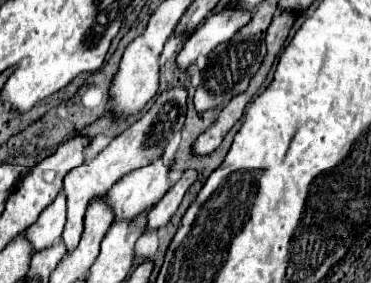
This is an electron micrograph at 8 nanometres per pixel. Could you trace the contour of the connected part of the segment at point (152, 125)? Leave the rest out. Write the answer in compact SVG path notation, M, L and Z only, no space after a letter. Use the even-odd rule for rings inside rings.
M170 88L162 94L156 96L156 102L152 104L152 108L138 120L134 122L126 132L122 132L118 138L114 138L96 158L76 166L74 170L70 170L64 178L64 194L68 198L68 222L62 234L62 240L68 248L68 252L72 252L80 240L80 232L84 230L84 212L88 202L94 196L104 196L108 192L108 188L112 184L116 184L124 174L132 172L134 168L142 168L146 164L150 164L152 160L156 160L168 140L182 130L184 124L184 114L186 114L186 98L188 98L188 90L186 88Z

